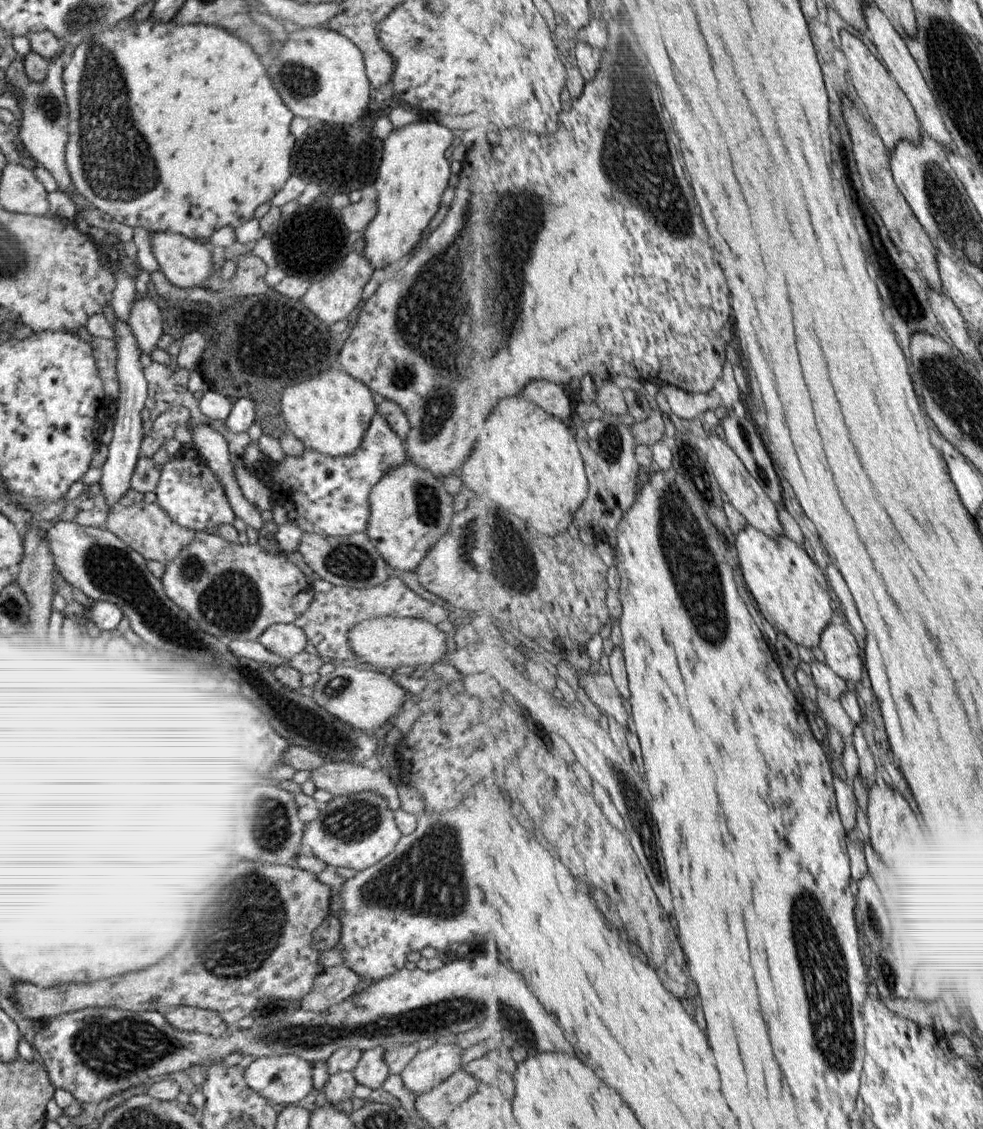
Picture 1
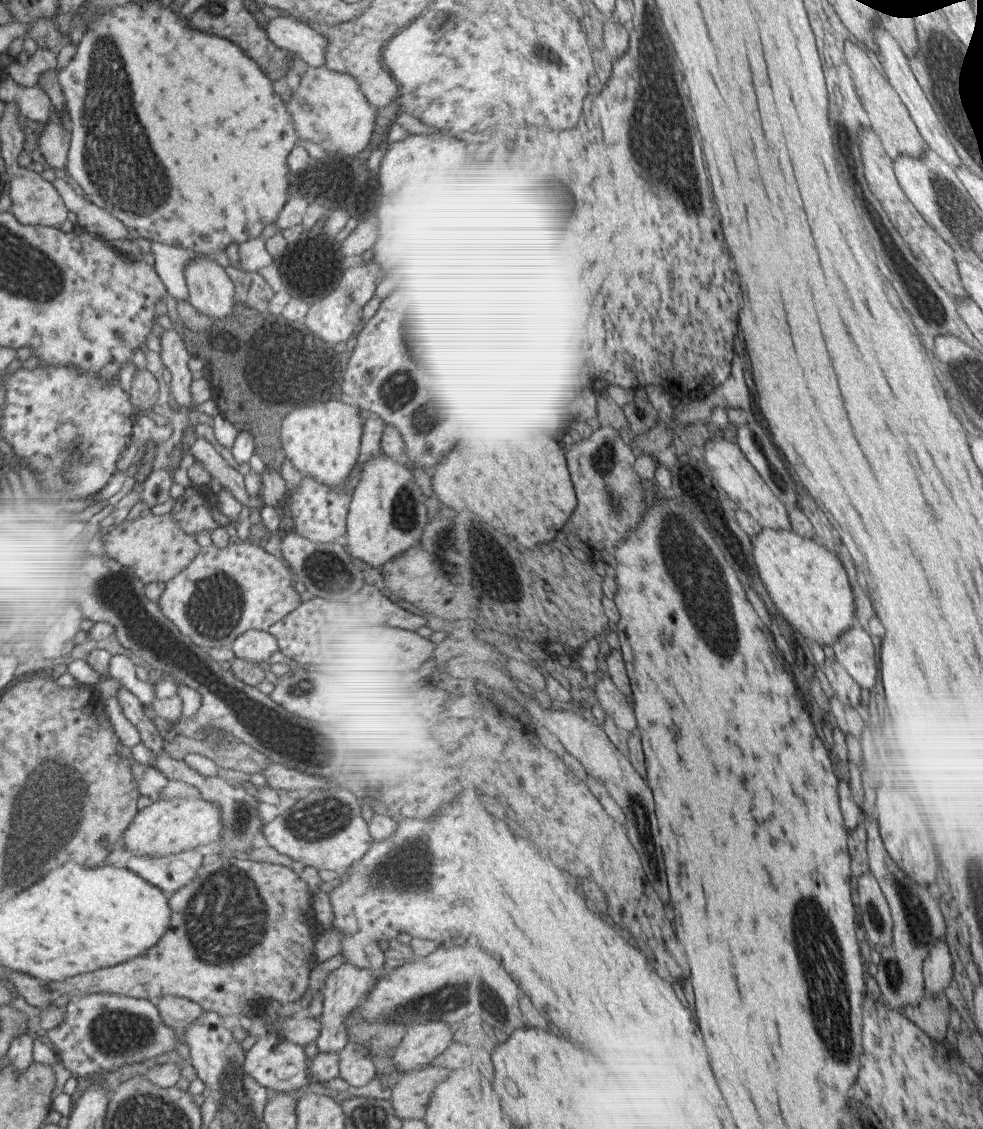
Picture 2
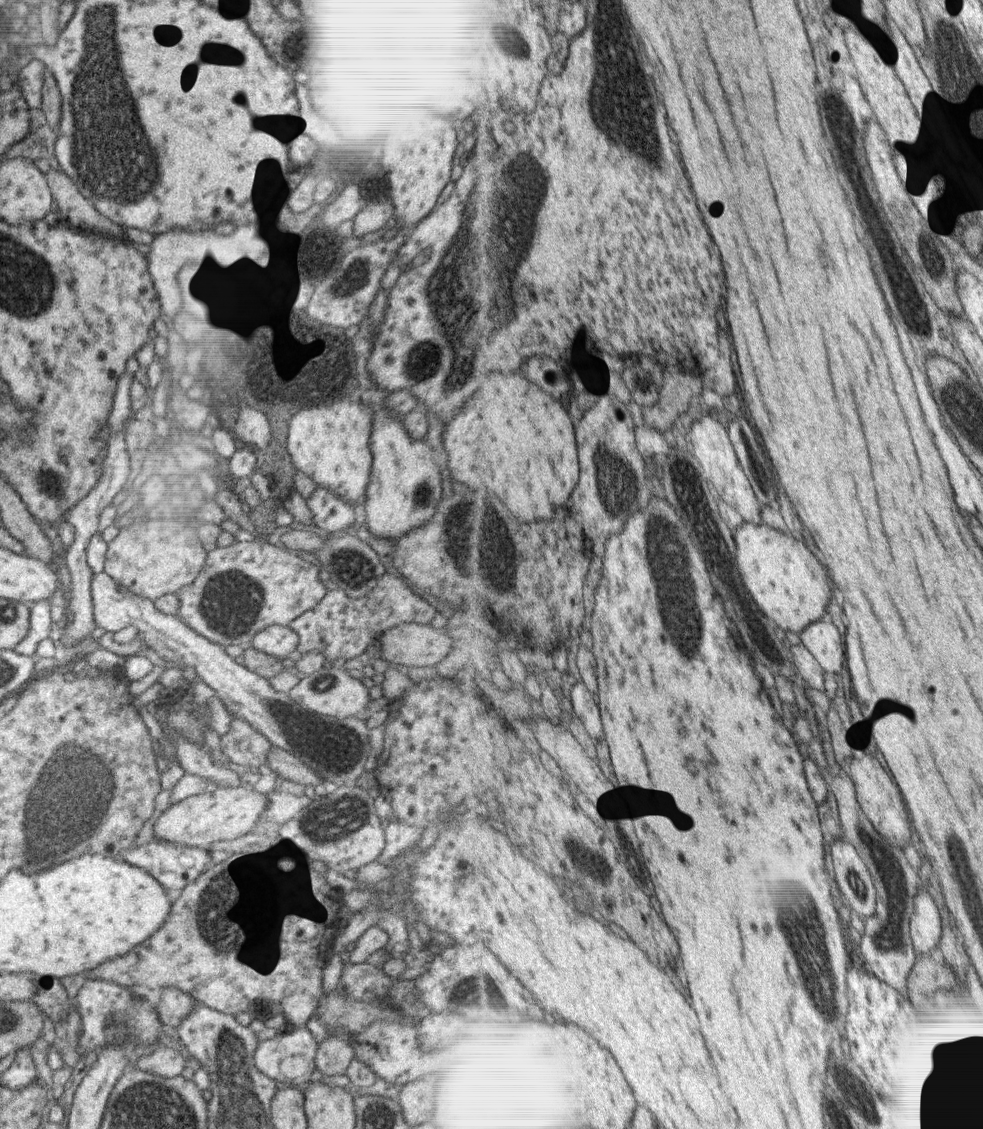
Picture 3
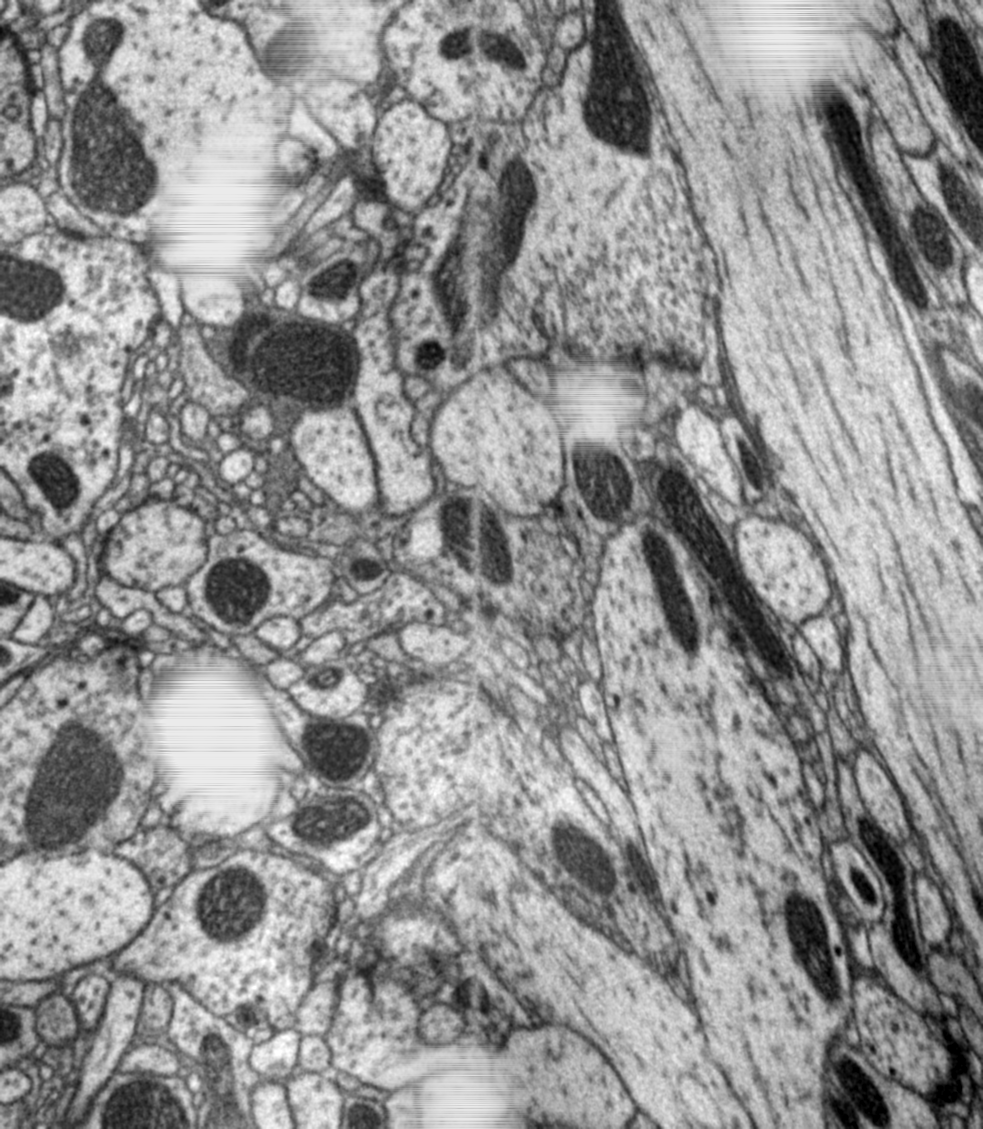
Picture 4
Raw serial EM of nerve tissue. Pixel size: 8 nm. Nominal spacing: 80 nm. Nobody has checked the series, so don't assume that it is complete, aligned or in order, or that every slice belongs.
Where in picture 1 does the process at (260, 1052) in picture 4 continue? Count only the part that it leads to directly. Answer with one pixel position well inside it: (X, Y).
(284, 1080)

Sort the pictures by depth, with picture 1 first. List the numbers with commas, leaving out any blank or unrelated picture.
1, 2, 3, 4

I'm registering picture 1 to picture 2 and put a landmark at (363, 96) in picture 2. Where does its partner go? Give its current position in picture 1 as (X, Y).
(360, 67)

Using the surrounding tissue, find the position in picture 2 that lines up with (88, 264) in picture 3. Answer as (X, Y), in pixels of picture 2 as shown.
(105, 266)

